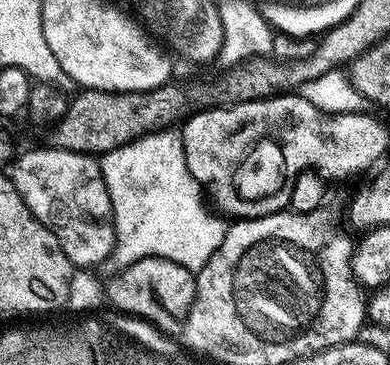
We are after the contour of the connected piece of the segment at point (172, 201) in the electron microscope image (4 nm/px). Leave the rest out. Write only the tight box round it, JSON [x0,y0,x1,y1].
[99,131,227,270]

